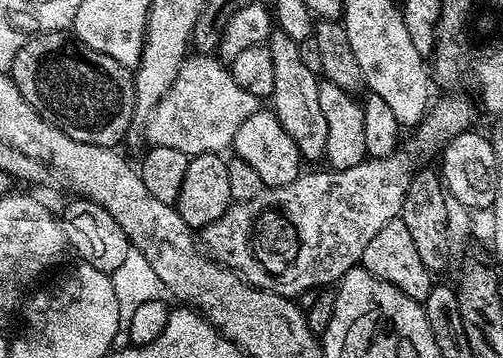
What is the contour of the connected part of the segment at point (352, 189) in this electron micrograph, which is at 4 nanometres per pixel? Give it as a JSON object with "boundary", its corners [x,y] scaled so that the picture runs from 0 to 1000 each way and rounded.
{"boundary":[[[885,274],[879,285],[863,282],[857,304],[847,316],[845,332],[825,358],[829,374],[821,385],[821,397],[807,394],[801,413],[791,416],[787,430],[769,436],[767,441],[734,441],[716,453],[710,464],[700,464],[688,475],[664,475],[660,469],[644,469],[646,475],[630,475],[638,469],[622,469],[616,480],[602,480],[579,514],[569,520],[539,520],[527,525],[519,542],[495,556],[489,564],[465,561],[451,592],[443,592],[443,603],[435,603],[435,615],[427,615],[419,626],[412,626],[396,654],[396,676],[410,709],[427,732],[437,732],[441,746],[451,754],[469,754],[497,799],[511,799],[517,810],[535,810],[543,821],[563,821],[569,827],[594,827],[604,810],[630,810],[638,799],[660,802],[678,785],[678,774],[702,743],[712,740],[722,715],[722,701],[730,693],[730,682],[738,682],[738,668],[753,651],[753,637],[761,637],[761,626],[783,617],[795,601],[801,581],[801,559],[809,525],[817,514],[821,489],[831,472],[833,458],[843,441],[853,441],[883,413],[897,388],[917,374],[920,366],[934,360],[942,349],[940,318],[932,310],[932,285],[924,274]]]}

